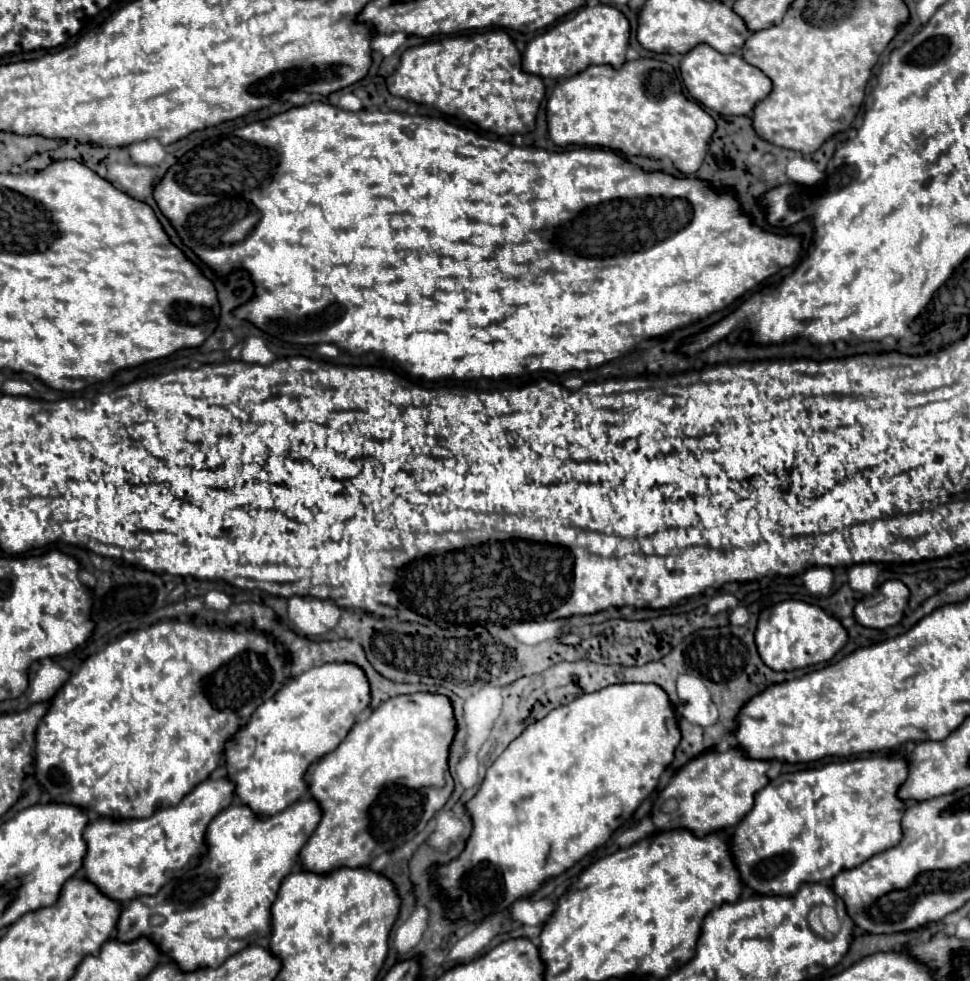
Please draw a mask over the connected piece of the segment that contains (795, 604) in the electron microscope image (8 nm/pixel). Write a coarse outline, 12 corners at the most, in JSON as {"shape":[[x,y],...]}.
{"shape":[[804,601],[758,617],[754,641],[774,671],[830,661],[838,619]]}

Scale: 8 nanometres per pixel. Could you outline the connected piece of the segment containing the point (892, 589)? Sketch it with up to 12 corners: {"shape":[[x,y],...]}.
{"shape":[[902,581],[878,587],[854,607],[862,627],[886,629],[896,625],[908,605]]}

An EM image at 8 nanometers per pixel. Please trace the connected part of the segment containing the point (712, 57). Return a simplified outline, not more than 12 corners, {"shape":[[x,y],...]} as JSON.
{"shape":[[710,45],[680,61],[694,101],[750,115],[772,81]]}

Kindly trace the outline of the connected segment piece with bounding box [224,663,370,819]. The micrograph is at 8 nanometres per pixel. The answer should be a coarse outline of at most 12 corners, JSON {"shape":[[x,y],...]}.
{"shape":[[352,663],[290,679],[226,741],[238,801],[266,819],[368,703]]}

